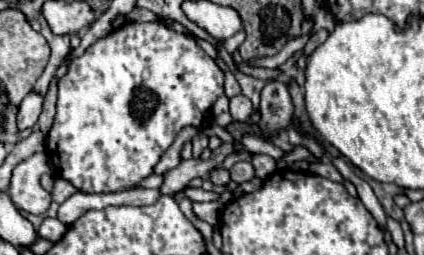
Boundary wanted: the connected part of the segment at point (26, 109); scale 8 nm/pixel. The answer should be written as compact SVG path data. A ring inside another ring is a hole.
M30 92L22 104L20 104L20 110L18 110L18 132L26 130L26 128L32 128L36 122L38 122L38 116L42 112L42 96L36 94L36 92Z

